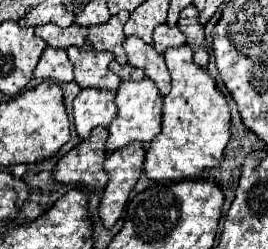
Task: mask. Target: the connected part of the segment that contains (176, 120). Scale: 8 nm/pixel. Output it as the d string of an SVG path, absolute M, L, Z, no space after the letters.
M188 44L164 52L172 74L172 90L164 98L162 132L150 142L144 162L144 174L152 180L200 178L204 170L220 164L230 140L230 108L226 96L218 90L214 78L192 60L194 50Z

